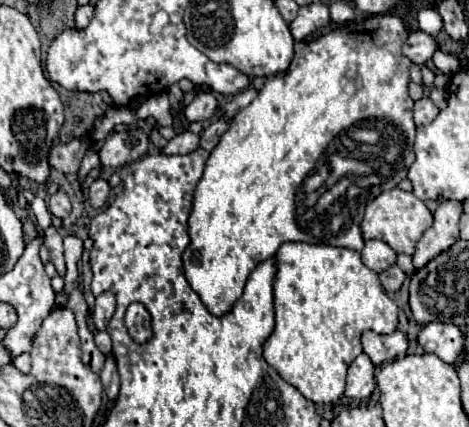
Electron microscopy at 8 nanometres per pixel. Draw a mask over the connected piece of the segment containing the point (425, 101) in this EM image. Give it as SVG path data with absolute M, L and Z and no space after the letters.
M422 96L416 104L414 104L414 122L420 126L420 124L428 124L436 118L438 114L438 106L428 98L428 96Z

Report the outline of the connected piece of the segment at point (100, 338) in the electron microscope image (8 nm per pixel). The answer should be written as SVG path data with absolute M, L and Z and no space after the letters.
M96 332L96 334L94 334L94 340L96 340L98 350L100 350L104 356L108 356L110 350L112 350L112 342L110 342L108 332Z

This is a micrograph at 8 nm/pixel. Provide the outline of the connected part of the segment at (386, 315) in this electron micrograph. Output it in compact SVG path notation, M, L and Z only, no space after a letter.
M286 242L276 252L276 280L274 280L274 308L276 328L264 342L264 358L276 372L294 388L298 388L310 402L330 404L344 394L346 368L360 354L360 334L372 330L376 334L392 334L398 326L398 308L386 296L378 274L366 268L360 254L348 248L314 246L306 242Z

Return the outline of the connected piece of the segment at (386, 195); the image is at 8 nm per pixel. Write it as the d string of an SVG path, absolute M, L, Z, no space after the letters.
M392 188L388 192L382 192L380 196L376 196L364 212L364 220L360 224L362 228L362 236L364 240L370 238L378 238L384 240L394 252L402 252L402 254L412 254L416 240L420 240L420 236L424 234L424 230L428 230L432 226L432 214L426 208L426 204L422 200L418 200L412 192L404 192L400 188Z

